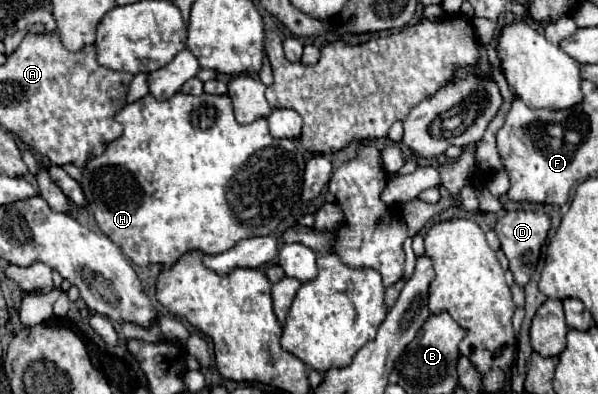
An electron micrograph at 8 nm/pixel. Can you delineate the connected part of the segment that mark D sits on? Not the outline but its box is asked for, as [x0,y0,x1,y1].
[495,209,551,287]

